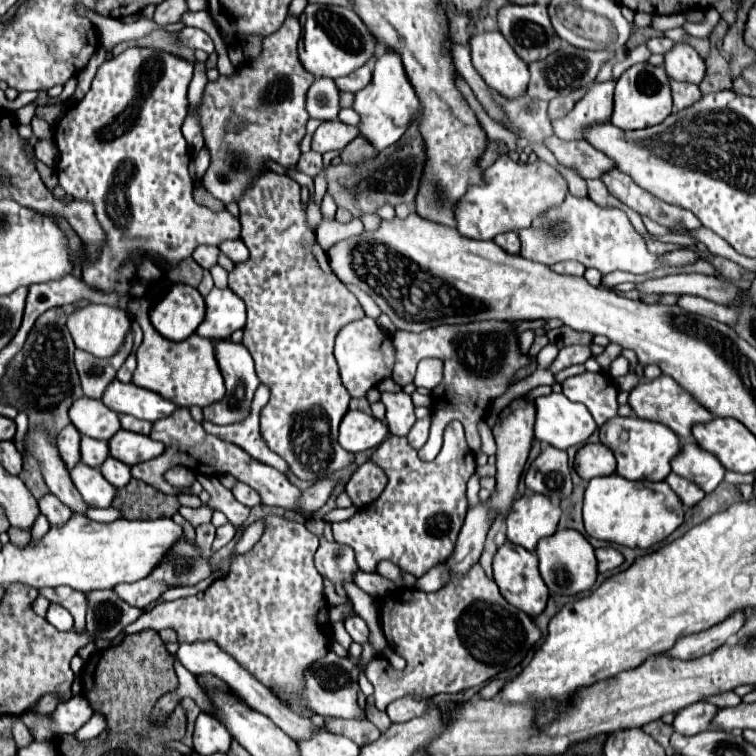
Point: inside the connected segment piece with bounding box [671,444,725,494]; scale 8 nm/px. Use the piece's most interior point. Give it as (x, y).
(704, 469)

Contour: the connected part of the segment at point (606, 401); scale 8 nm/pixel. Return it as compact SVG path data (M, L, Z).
M603 372L581 376L571 376L565 382L565 396L573 402L581 402L593 414L597 426L603 426L607 420L617 416L617 386Z

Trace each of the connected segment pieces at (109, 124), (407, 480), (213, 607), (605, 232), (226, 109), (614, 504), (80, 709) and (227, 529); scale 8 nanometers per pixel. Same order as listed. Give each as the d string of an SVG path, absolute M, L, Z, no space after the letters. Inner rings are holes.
M127 48L119 56L103 62L93 78L91 90L55 124L53 138L59 150L57 178L65 194L73 200L87 200L95 206L97 220L105 230L105 242L95 260L87 258L87 246L81 244L81 278L87 286L117 294L117 308L127 310L127 302L145 296L148 288L164 276L164 269L157 263L159 256L169 266L177 266L189 258L199 244L219 246L227 238L239 238L239 218L225 208L219 212L209 210L193 200L193 178L189 174L189 146L181 134L187 116L189 100L187 88L193 78L193 64L175 58L167 52L151 48Z
M451 422L445 428L443 448L433 462L421 462L407 438L399 436L389 436L381 442L369 460L387 474L389 482L373 504L357 510L349 520L331 524L335 542L355 550L355 560L361 570L375 572L381 560L389 560L403 572L421 578L453 552L467 512L465 488L475 472L475 456L465 442L463 426L461 422Z
M267 516L265 520L267 530L261 540L253 550L239 556L231 564L227 578L213 582L203 598L187 596L161 602L137 622L125 626L121 634L173 628L179 642L215 640L265 686L283 686L291 694L301 692L303 670L323 658L331 644L323 578L313 566L319 539L301 522L289 522L279 516Z
M571 192L561 204L551 206L545 214L541 214L541 218L535 218L533 226L519 230L519 238L521 256L547 266L575 260L585 268L597 268L601 274L609 274L615 270L649 274L663 268L661 256L647 250L643 238L635 232L623 210L597 206L589 196L579 198Z
M289 14L283 26L263 40L261 56L253 64L245 64L245 68L237 70L237 74L231 78L219 76L217 82L207 82L201 104L193 110L195 118L201 124L205 146L211 152L211 164L203 176L203 186L225 204L239 200L243 190L253 182L253 176L265 168L265 158L271 158L281 166L293 166L301 156L299 142L305 136L305 124L309 120L309 114L305 110L305 94L309 86L315 82L315 76L309 74L297 58L299 38L299 20Z
M619 474L593 478L583 500L583 520L589 536L629 548L651 548L683 522L683 504L667 482L631 482Z
M77 695L59 704L53 714L37 716L21 714L35 740L51 740L55 734L74 734L93 715L93 710L83 695Z
M223 524L221 528L217 528L217 538L215 538L215 542L213 542L213 550L219 550L219 548L223 548L225 544L229 544L231 540L233 540L233 536L235 536L235 526L233 524Z

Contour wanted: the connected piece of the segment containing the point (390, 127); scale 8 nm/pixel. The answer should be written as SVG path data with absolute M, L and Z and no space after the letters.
M387 50L383 56L379 56L379 60L375 62L375 70L373 70L373 78L371 78L369 86L365 86L363 90L359 90L355 94L353 110L357 110L361 116L359 132L377 150L385 150L387 146L395 144L405 134L409 124L413 120L417 120L419 98L417 98L417 92L413 90L407 74L405 74L405 68L401 64L401 56L397 52Z

